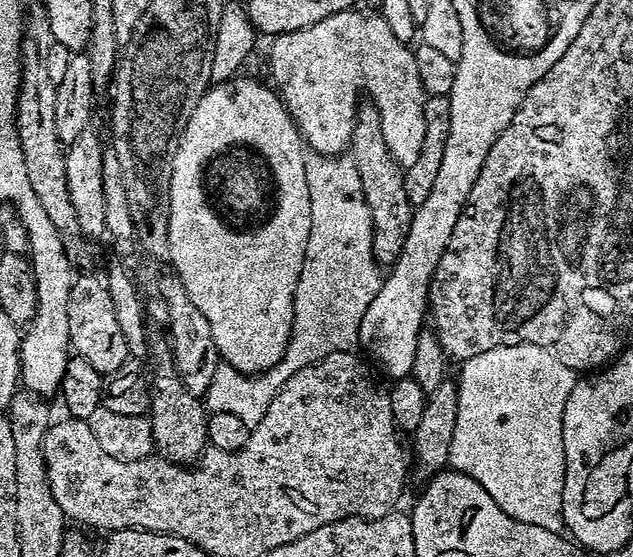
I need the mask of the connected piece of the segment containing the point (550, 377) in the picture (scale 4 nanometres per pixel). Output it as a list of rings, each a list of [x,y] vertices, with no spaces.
[[[505,342],[459,365],[458,414],[448,455],[451,467],[474,478],[518,522],[565,531],[562,518],[562,486],[566,478],[566,454],[562,446],[562,410],[574,390],[577,373],[551,347],[527,342]]]

